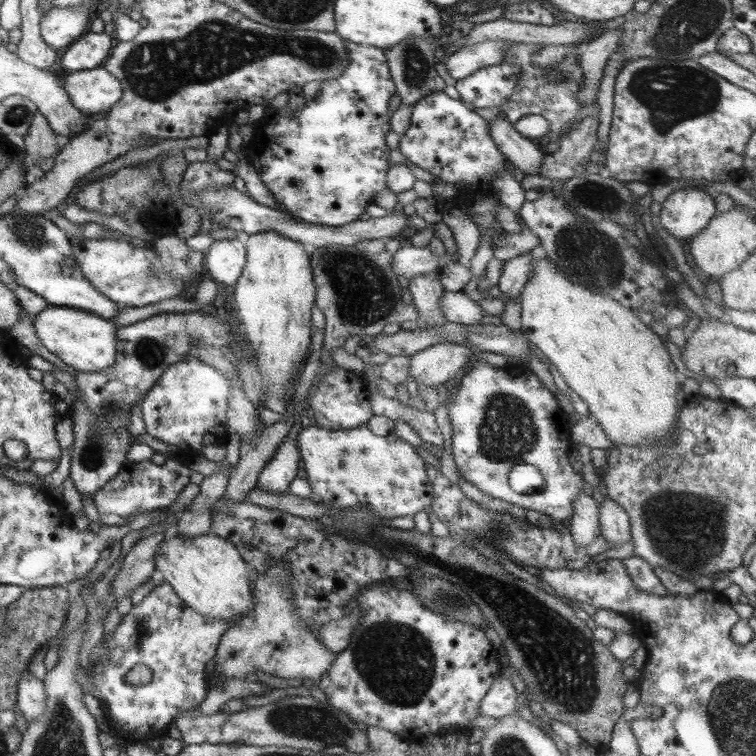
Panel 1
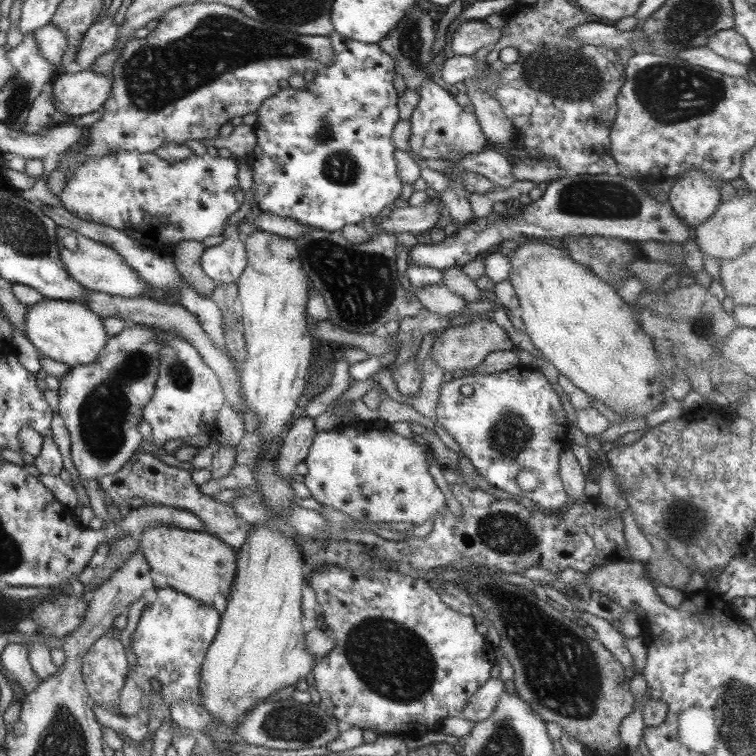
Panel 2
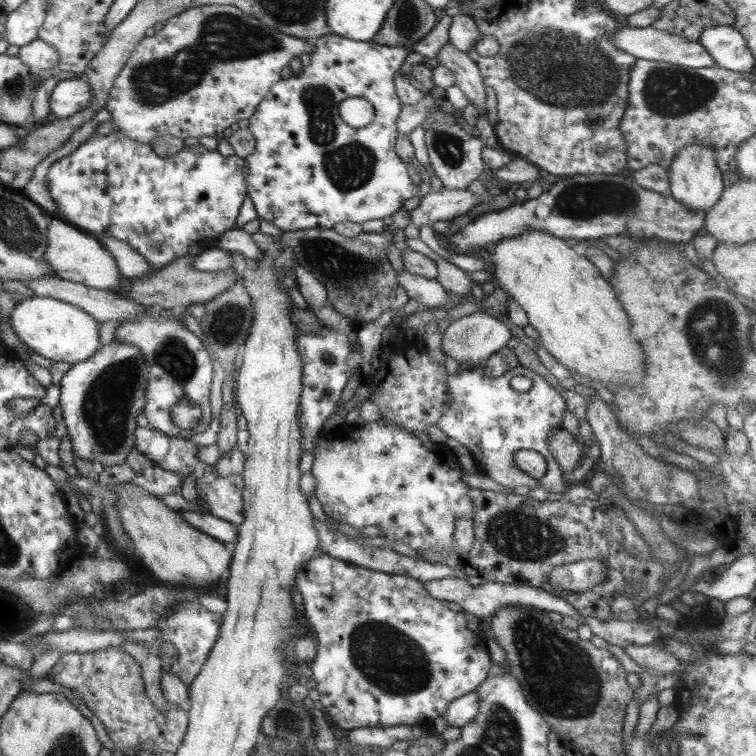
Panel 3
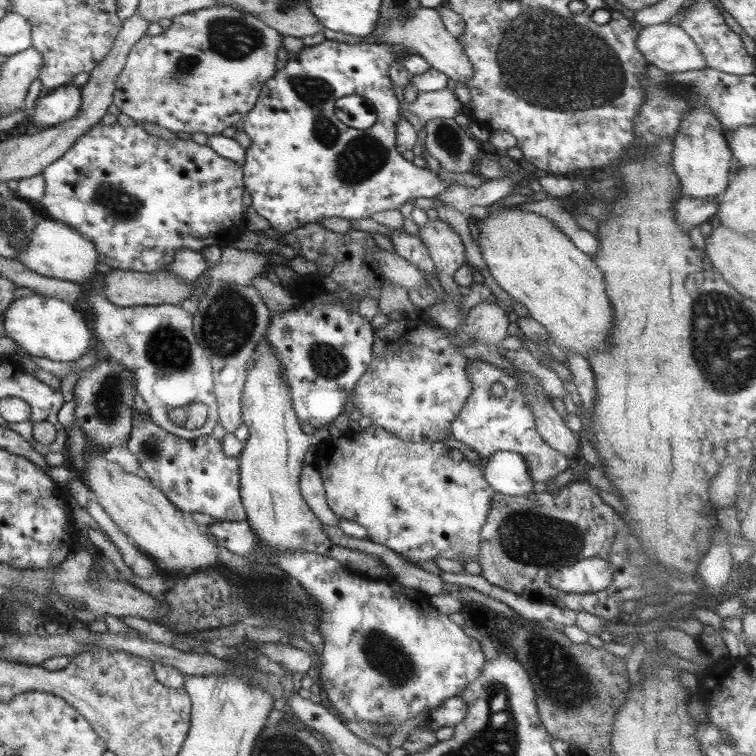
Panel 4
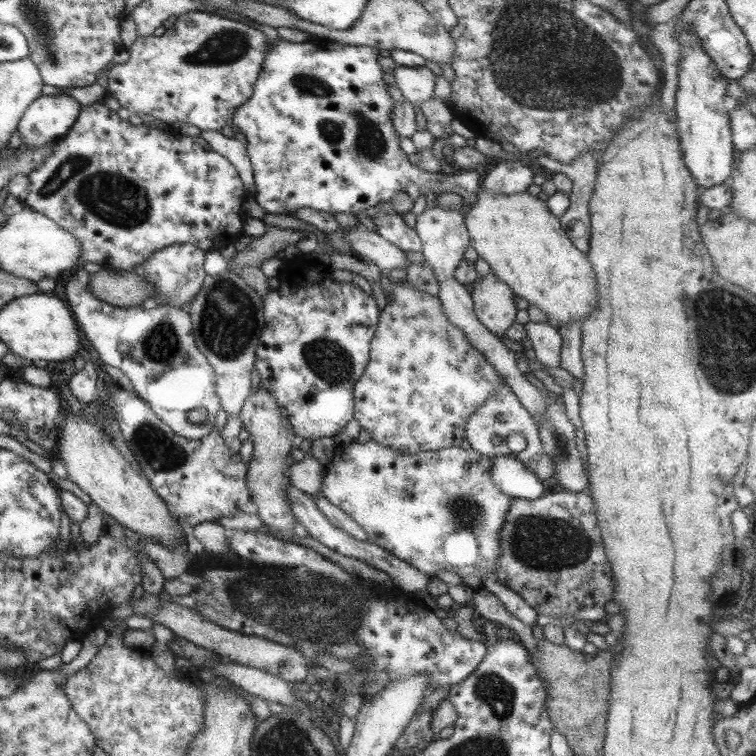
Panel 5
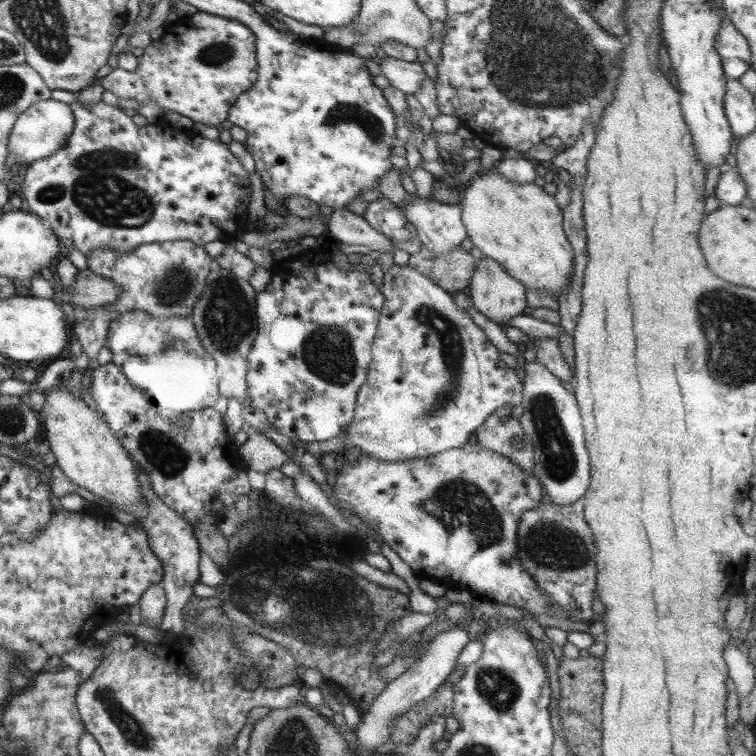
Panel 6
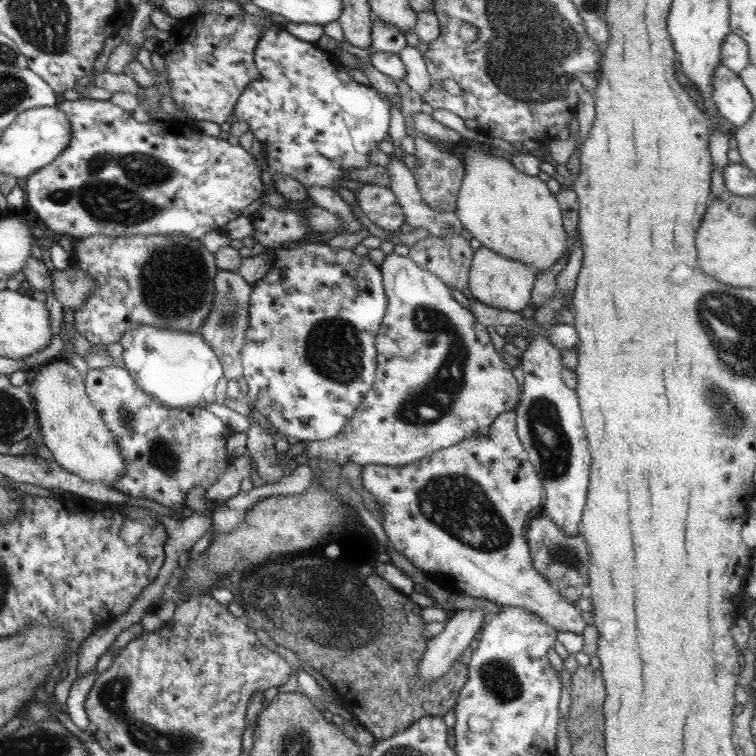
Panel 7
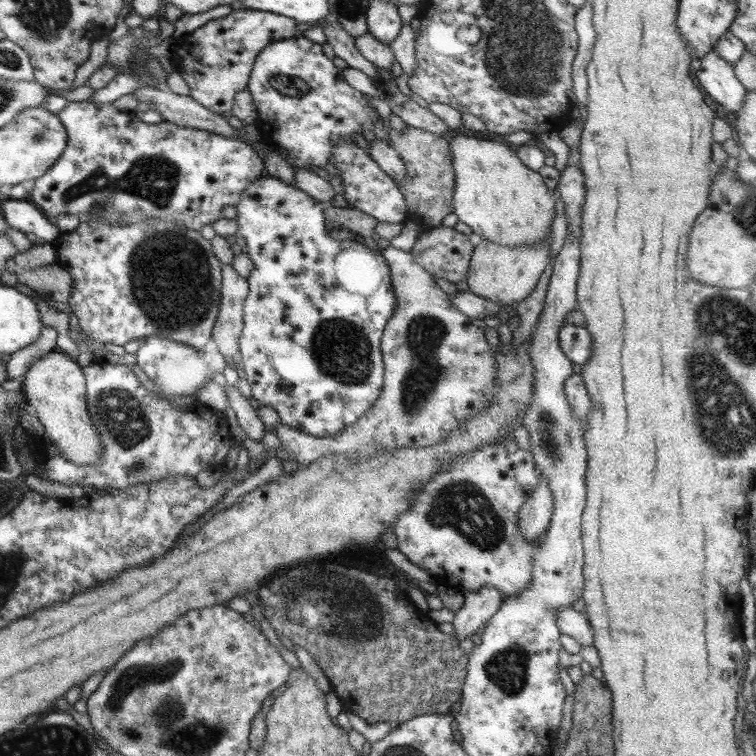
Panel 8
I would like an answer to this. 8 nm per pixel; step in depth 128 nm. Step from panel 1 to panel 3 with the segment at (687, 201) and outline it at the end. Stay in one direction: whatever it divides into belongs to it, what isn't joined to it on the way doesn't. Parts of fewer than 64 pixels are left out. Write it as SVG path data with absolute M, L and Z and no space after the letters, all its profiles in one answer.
M689 144L678 150L666 173L669 180L667 193L689 210L706 211L719 200L723 192L721 172L715 165L714 154L704 144Z

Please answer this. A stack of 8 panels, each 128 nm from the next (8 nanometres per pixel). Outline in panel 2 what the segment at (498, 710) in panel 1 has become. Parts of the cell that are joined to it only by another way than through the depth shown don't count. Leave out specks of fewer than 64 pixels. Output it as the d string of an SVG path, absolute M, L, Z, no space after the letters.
M492 677L486 680L473 693L473 696L470 696L459 716L472 721L485 720L493 712L499 697L505 691L503 683L503 681Z

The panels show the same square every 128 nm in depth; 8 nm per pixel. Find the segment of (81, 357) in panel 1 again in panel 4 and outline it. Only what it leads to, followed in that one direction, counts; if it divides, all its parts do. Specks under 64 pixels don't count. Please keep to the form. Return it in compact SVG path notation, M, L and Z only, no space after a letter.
M33 294L13 299L3 311L4 334L19 345L28 357L47 358L57 362L78 360L88 352L93 338L90 326L78 307L58 298Z

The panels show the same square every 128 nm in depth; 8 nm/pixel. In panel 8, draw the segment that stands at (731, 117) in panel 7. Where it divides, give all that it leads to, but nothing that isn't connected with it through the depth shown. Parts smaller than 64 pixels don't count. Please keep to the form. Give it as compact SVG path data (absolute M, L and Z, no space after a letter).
M712 49L703 58L697 58L690 64L695 69L695 78L701 88L709 94L713 102L720 106L722 115L730 119L742 107L746 88L734 75L733 67L727 64Z

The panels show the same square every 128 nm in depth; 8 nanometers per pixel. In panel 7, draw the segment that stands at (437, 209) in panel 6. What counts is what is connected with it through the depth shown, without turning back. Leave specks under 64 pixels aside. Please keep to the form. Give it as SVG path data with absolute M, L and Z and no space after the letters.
M394 154L388 155L390 161L385 166L389 172L390 178L390 191L395 195L397 204L401 207L401 212L404 216L404 222L413 228L423 228L431 236L445 236L446 234L458 234L462 230L462 224L457 218L454 211L445 211L442 213L435 212L419 194L416 187L416 180L414 179L411 171L407 169L405 164L398 161Z

